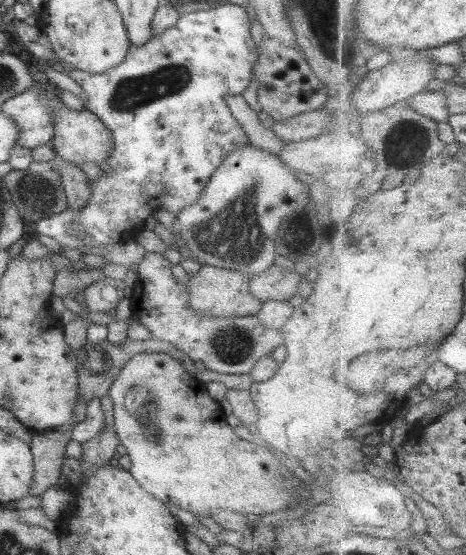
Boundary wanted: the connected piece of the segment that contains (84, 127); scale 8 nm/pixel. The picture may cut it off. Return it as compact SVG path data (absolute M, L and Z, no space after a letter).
M67 106L51 108L54 111L54 151L69 164L80 166L83 163L95 163L99 166L108 161L114 151L114 139L111 131L89 110L71 110Z

